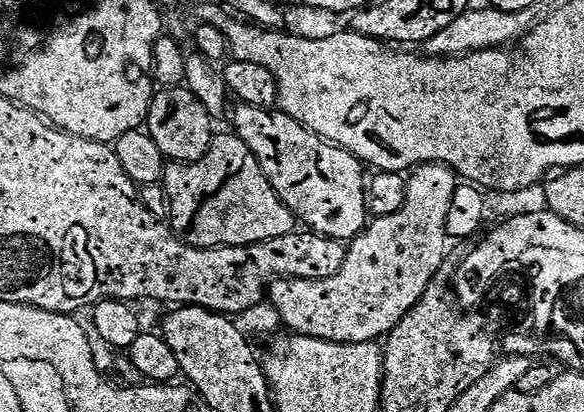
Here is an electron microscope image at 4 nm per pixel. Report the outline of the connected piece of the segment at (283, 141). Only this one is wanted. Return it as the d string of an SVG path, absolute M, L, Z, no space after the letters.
M240 104L238 108L235 113L234 132L249 147L273 191L292 215L302 224L304 221L307 224L304 226L310 232L319 233L322 237L332 237L334 241L347 243L358 237L369 224L363 162L349 151L340 149L338 145L324 141L310 129L304 129L285 112L276 111L271 107L259 108L245 104Z

